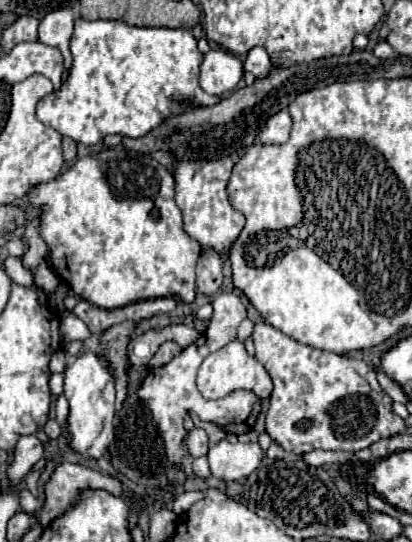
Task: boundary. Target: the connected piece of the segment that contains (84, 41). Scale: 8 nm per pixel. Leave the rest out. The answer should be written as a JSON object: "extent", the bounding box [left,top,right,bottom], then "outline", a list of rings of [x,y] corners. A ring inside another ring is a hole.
{"extent":[37,18,221,146],"outline":[[[77,18],[71,36],[71,54],[73,68],[65,84],[61,86],[57,96],[51,94],[47,100],[41,102],[41,110],[45,112],[37,114],[37,118],[59,134],[69,136],[85,146],[99,144],[107,134],[121,134],[129,138],[145,136],[149,130],[159,126],[169,114],[185,112],[181,100],[187,100],[191,96],[197,98],[199,106],[215,106],[221,100],[221,96],[209,96],[199,90],[199,64],[203,60],[203,54],[197,50],[197,40],[187,28],[137,28],[127,26],[121,20],[89,22]]]}

